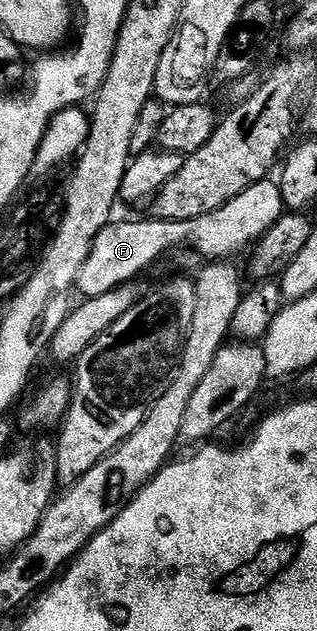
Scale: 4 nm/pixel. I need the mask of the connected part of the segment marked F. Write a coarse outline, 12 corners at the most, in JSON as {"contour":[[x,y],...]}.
{"contour":[[265,179],[198,219],[113,220],[76,289],[132,283],[171,249],[204,259],[255,246],[285,212]]}

